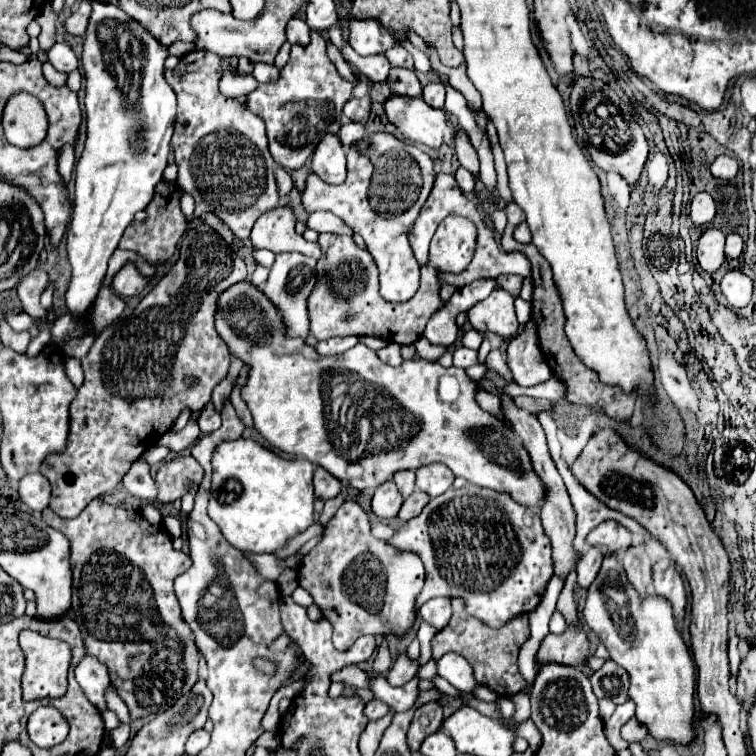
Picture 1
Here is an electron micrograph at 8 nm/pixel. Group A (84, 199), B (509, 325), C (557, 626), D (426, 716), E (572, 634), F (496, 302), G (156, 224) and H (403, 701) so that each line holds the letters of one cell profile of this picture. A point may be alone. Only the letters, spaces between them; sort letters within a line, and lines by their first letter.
A
B F
C
D
E
G
H

